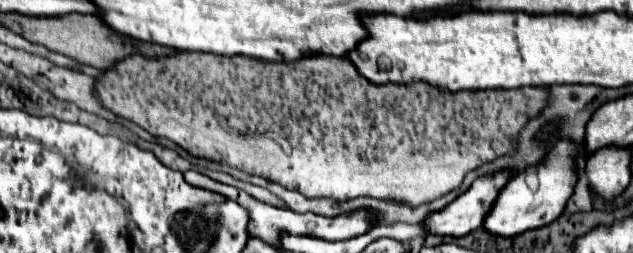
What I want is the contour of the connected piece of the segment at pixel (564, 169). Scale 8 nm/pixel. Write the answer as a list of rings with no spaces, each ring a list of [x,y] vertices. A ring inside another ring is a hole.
[[[556,142],[556,146],[552,148],[552,152],[546,156],[546,160],[534,168],[526,168],[524,172],[512,176],[508,180],[508,184],[498,192],[496,202],[492,204],[488,216],[484,218],[482,228],[494,236],[518,236],[526,230],[534,230],[534,228],[542,228],[548,226],[550,222],[554,222],[562,210],[564,204],[568,202],[568,196],[574,190],[576,184],[576,168],[572,168],[574,164],[574,156],[582,152],[582,144],[572,144],[572,142]],[[534,174],[538,178],[538,186],[532,190],[526,184],[526,176]]]

